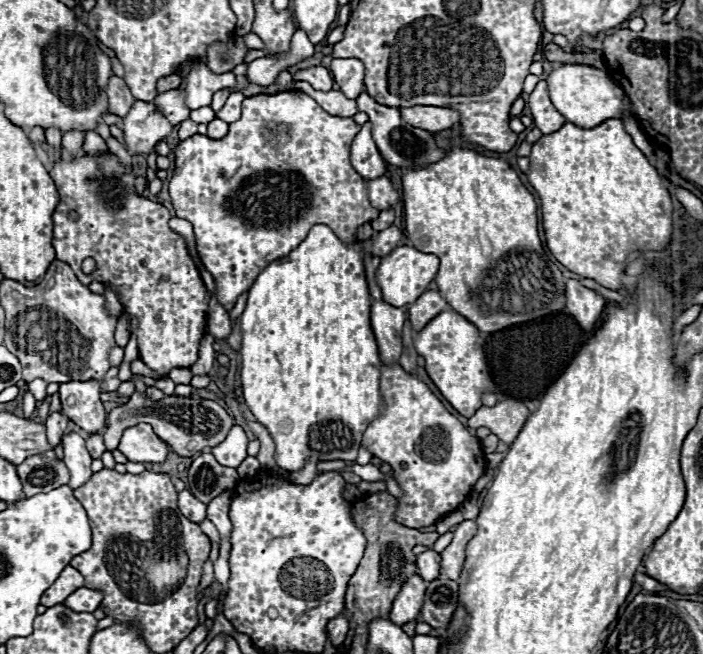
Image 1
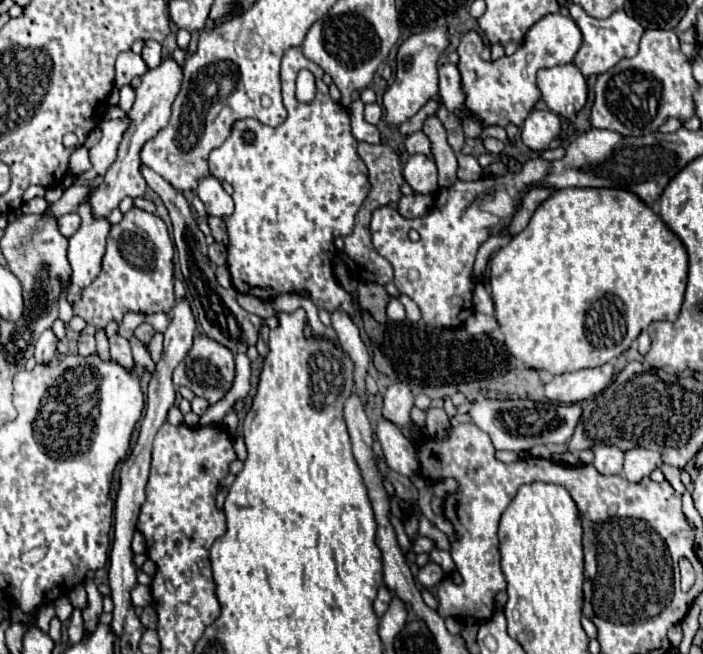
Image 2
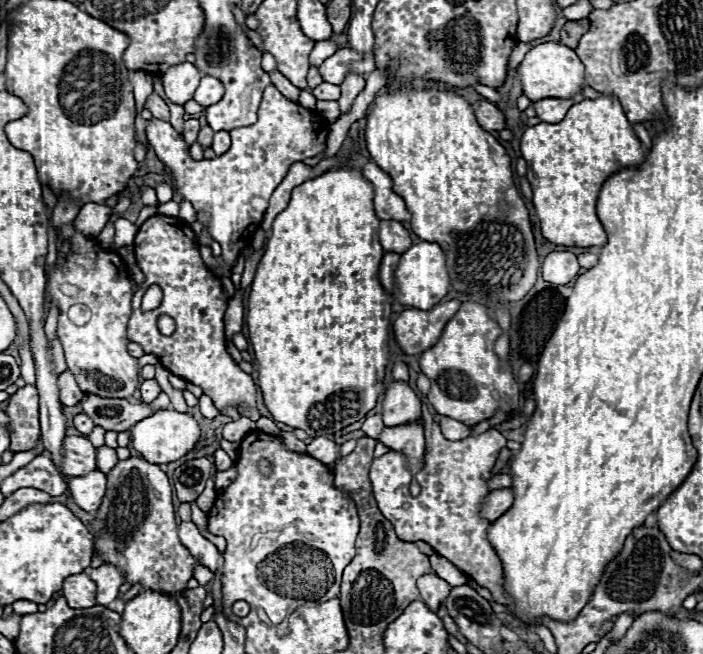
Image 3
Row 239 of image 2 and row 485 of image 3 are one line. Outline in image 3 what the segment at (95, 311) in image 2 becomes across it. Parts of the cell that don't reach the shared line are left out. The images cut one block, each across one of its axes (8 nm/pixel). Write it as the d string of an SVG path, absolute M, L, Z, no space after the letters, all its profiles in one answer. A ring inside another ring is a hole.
M130 456L120 460L112 472L108 472L108 490L90 528L94 532L96 550L104 556L104 562L120 566L130 584L142 584L142 588L174 594L192 578L192 566L198 564L186 546L178 542L172 488L166 472L144 458ZM162 504L164 516L144 516L152 514L156 506L162 508Z

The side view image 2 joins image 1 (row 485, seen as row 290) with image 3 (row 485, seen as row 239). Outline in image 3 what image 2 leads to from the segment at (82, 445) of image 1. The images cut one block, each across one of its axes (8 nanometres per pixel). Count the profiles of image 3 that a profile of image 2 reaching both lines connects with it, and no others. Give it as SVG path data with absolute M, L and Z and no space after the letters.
M94 470L86 476L70 478L70 496L86 512L98 510L98 506L102 504L104 492L106 492L106 474L102 474L100 470Z

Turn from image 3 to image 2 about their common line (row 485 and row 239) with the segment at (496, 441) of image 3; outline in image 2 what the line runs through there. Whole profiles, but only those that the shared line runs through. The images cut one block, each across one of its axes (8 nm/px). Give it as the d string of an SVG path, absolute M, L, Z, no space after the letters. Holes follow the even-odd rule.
M458 180L450 188L440 188L434 198L434 208L418 220L406 220L388 206L382 206L372 214L370 232L376 252L390 260L396 288L418 304L422 322L432 328L458 328L472 314L474 258L490 236L492 226L500 224L500 218L478 206L476 200L484 192L484 182ZM410 230L420 234L418 242L408 238Z

